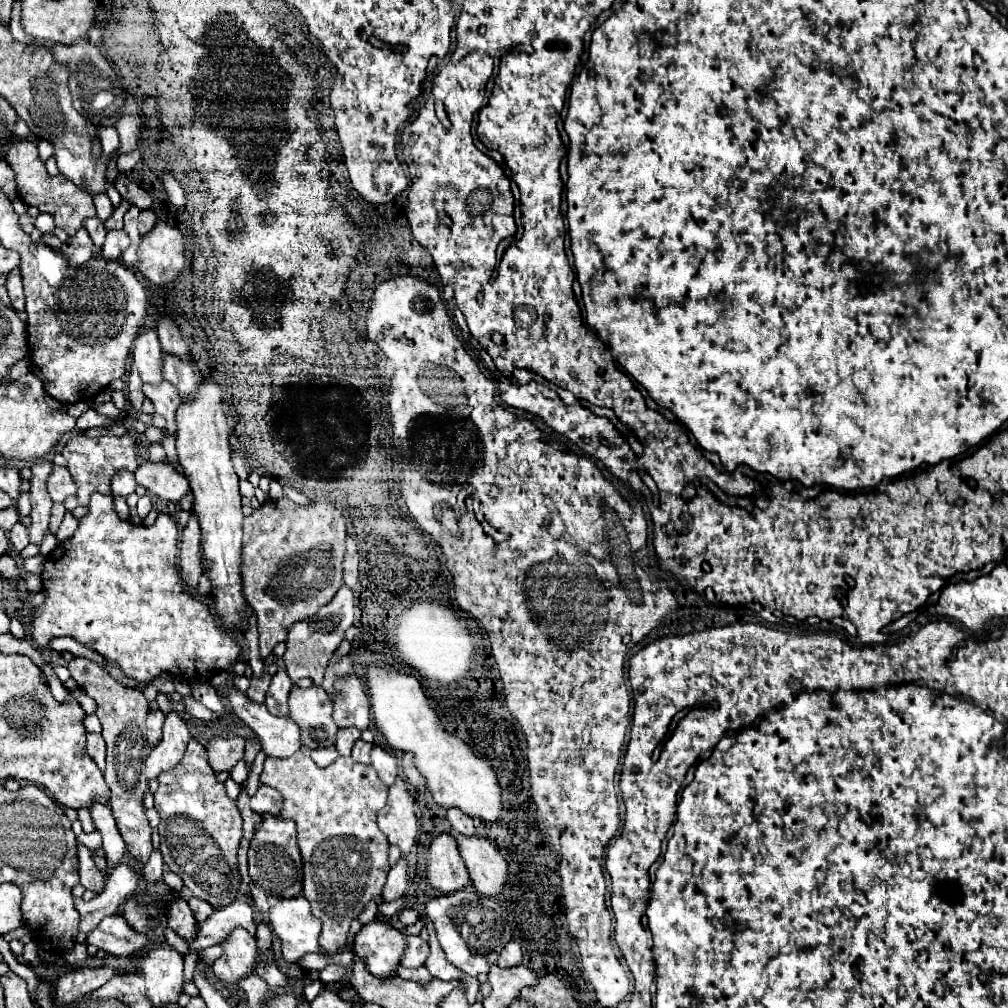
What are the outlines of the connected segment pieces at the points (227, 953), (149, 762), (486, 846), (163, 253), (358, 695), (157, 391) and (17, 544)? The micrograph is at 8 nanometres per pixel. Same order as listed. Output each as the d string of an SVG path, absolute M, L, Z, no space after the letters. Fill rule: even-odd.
M236 927L220 945L224 947L224 953L214 961L212 973L230 991L240 991L236 981L250 975L256 965L256 939L242 927Z
M168 713L164 721L164 737L146 757L146 777L152 779L162 771L172 769L184 755L190 741L190 731L178 713Z
M456 835L460 857L470 873L472 885L482 895L498 895L508 883L508 865L494 843L480 835Z
M158 223L148 235L142 237L138 255L138 271L148 281L157 285L172 283L180 275L186 261L184 237L176 227L168 223Z
M356 675L344 679L340 695L334 701L334 721L338 727L356 727L360 731L368 729L370 723L370 701Z
M162 381L156 387L144 385L144 395L154 403L156 413L160 413L166 419L166 431L174 433L176 431L174 415L176 415L176 409L180 407L180 403L182 403L176 387L172 387L172 383L168 383L168 381Z
M16 523L14 527L12 527L12 531L8 533L8 537L10 537L10 543L12 543L12 547L16 549L16 551L22 551L30 541L28 541L28 529L22 525L22 523Z

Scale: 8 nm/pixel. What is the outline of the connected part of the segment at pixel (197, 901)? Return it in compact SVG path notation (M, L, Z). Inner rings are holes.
M190 897L188 905L194 911L194 917L196 917L198 923L202 923L204 919L208 919L208 915L212 915L212 911L214 911L214 907L208 901L200 899L200 897Z

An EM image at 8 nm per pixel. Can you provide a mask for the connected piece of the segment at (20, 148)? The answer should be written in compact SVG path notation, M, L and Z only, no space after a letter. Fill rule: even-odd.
M18 139L18 141L14 141L14 145L12 145L12 147L8 149L8 153L6 153L6 161L10 163L10 167L12 167L14 173L16 173L16 183L18 183L20 199L22 199L26 205L38 207L42 213L54 215L56 227L64 229L68 235L76 235L76 231L82 227L84 219L96 216L93 197L86 189L78 187L76 183L72 183L72 181L66 179L64 175L50 177L50 175L46 173L44 161L40 161L36 143L34 143L32 139Z

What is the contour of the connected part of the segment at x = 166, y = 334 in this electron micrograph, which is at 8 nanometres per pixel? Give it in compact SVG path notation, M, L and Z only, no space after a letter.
M162 321L158 325L158 337L160 337L164 353L170 353L180 359L188 359L188 347L186 347L178 327L172 321Z

